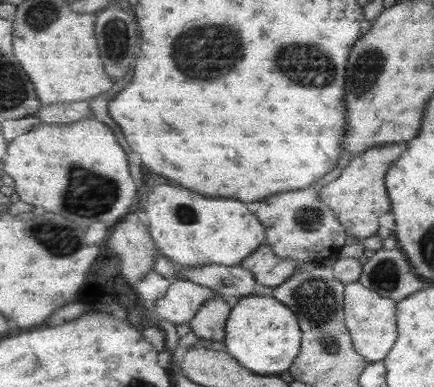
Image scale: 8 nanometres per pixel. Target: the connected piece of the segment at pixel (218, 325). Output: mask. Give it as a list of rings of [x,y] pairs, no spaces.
[[[220,295],[206,301],[194,320],[189,323],[191,331],[208,341],[225,341],[227,336],[227,321],[233,307],[230,307]]]

